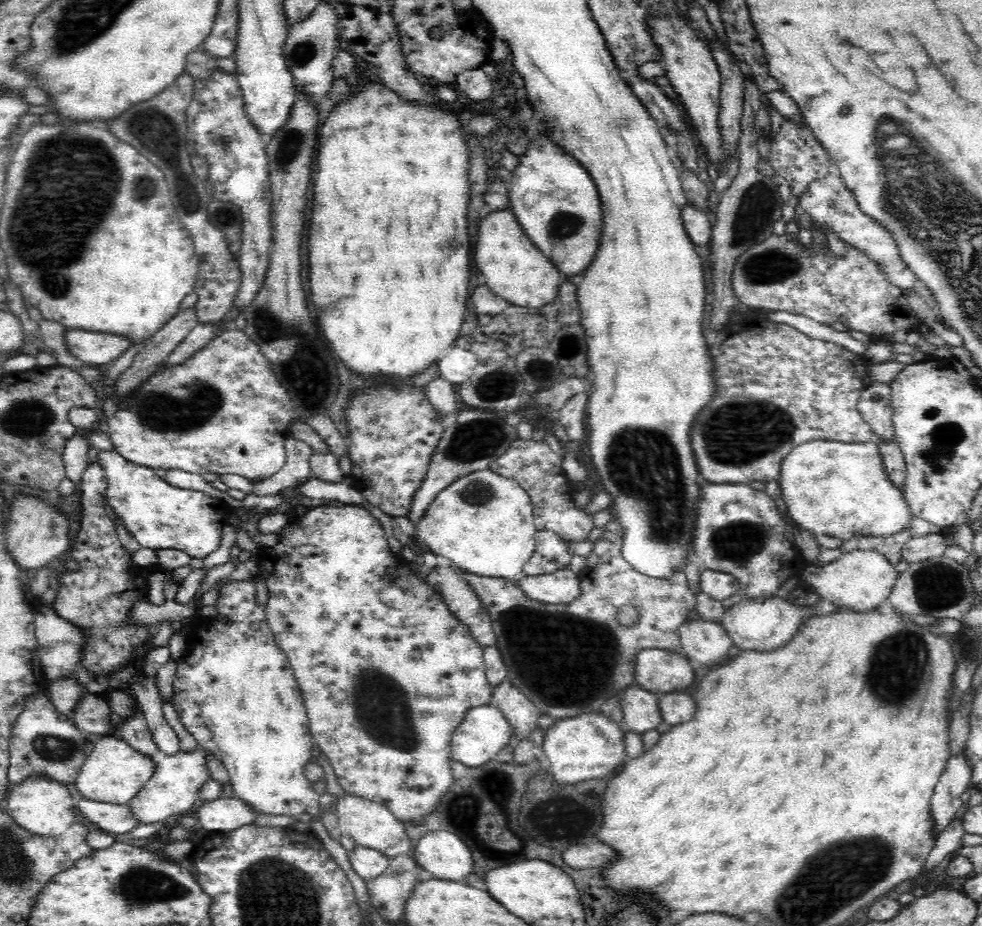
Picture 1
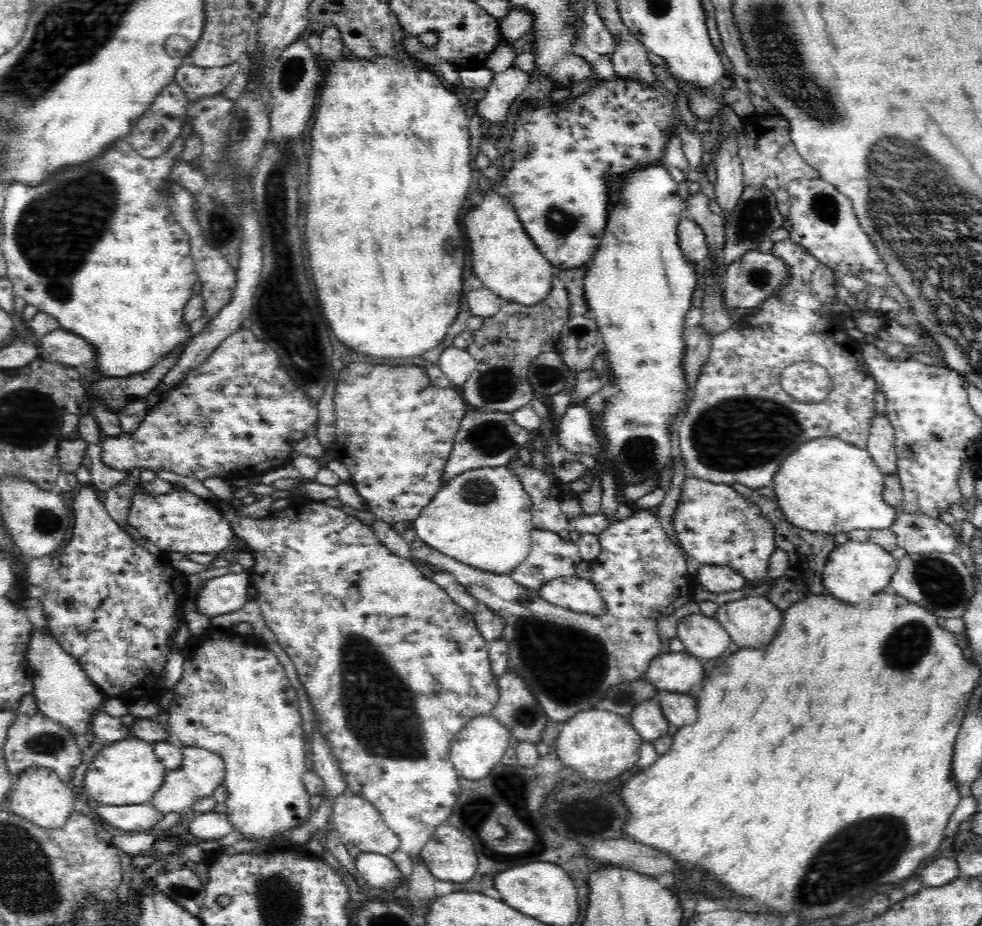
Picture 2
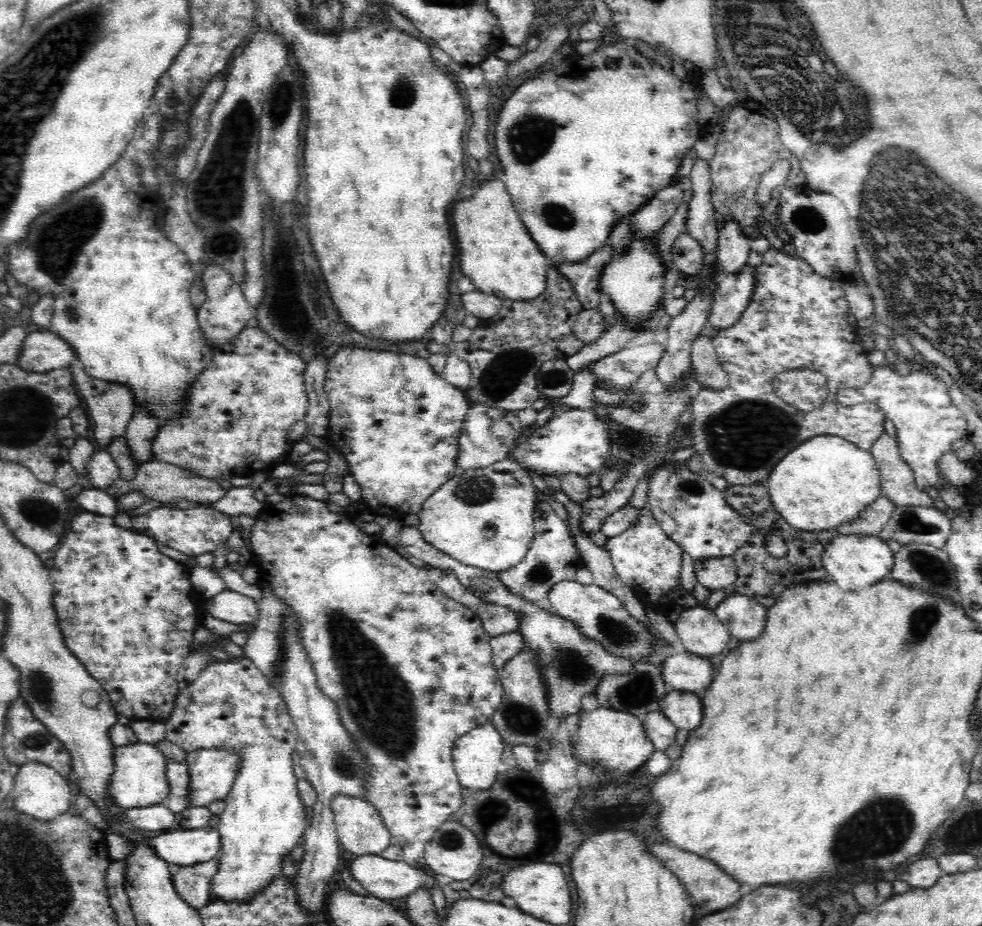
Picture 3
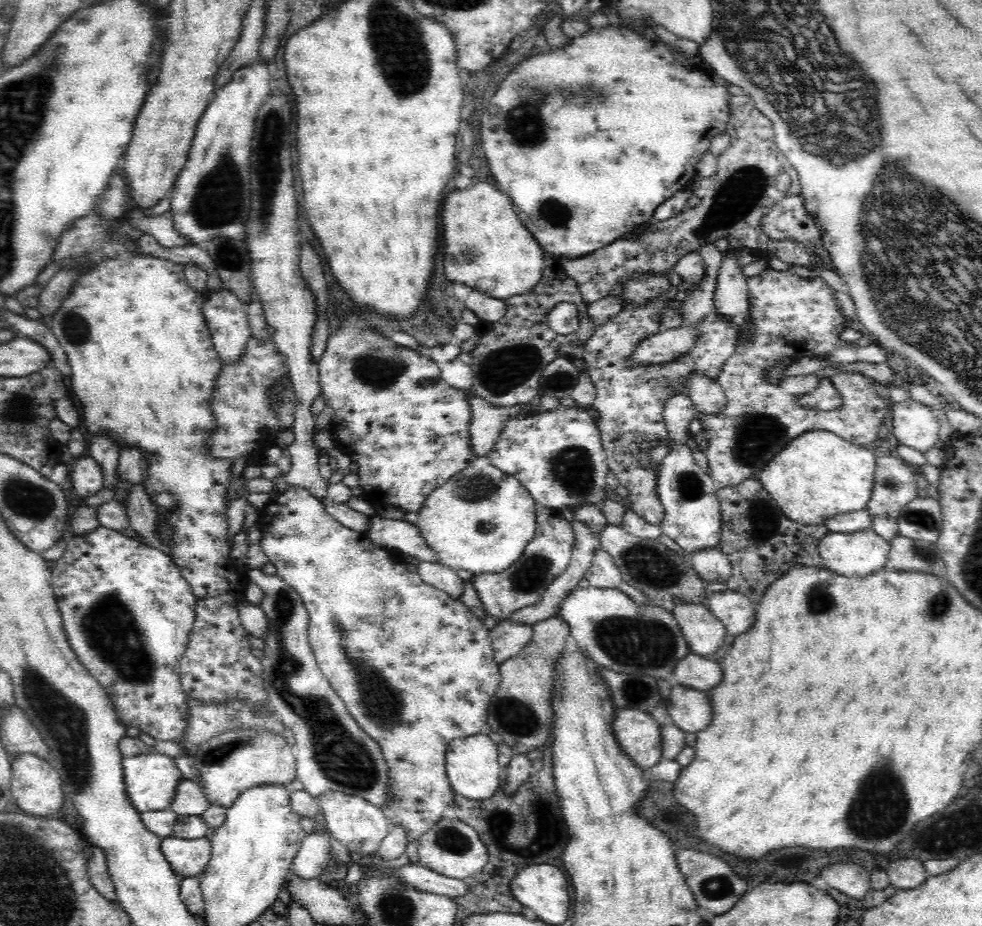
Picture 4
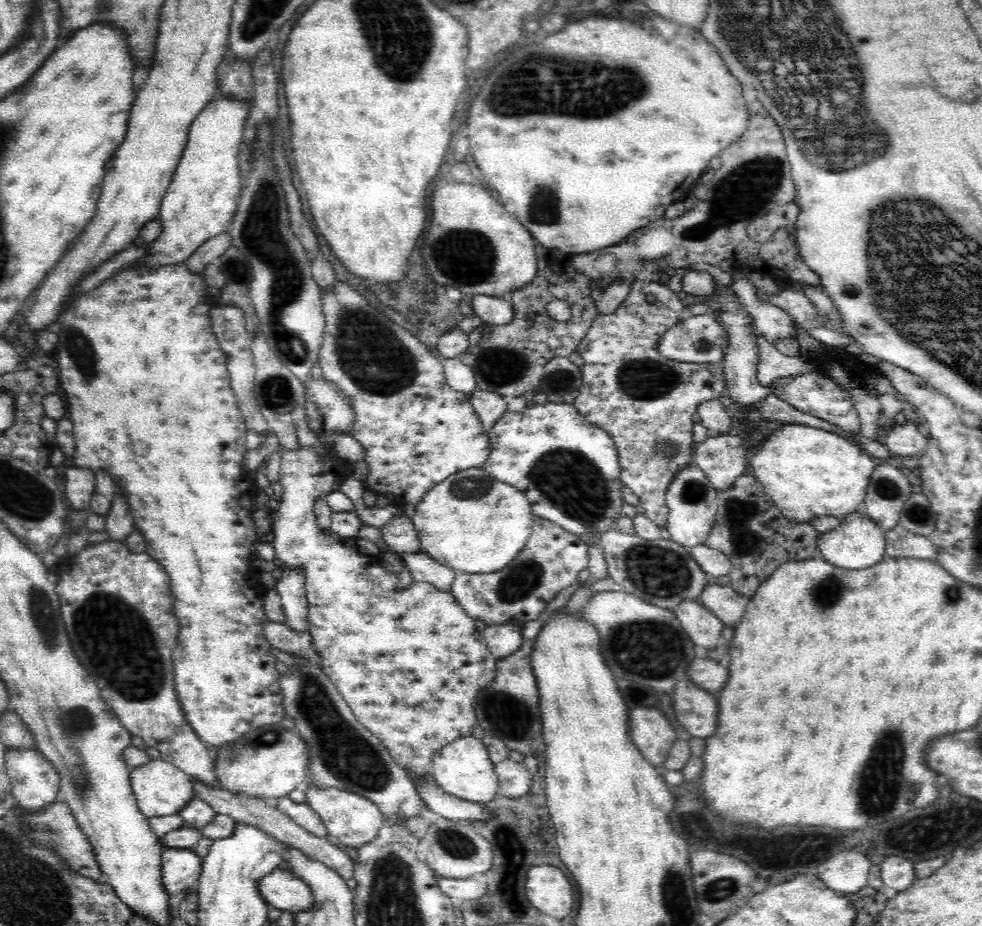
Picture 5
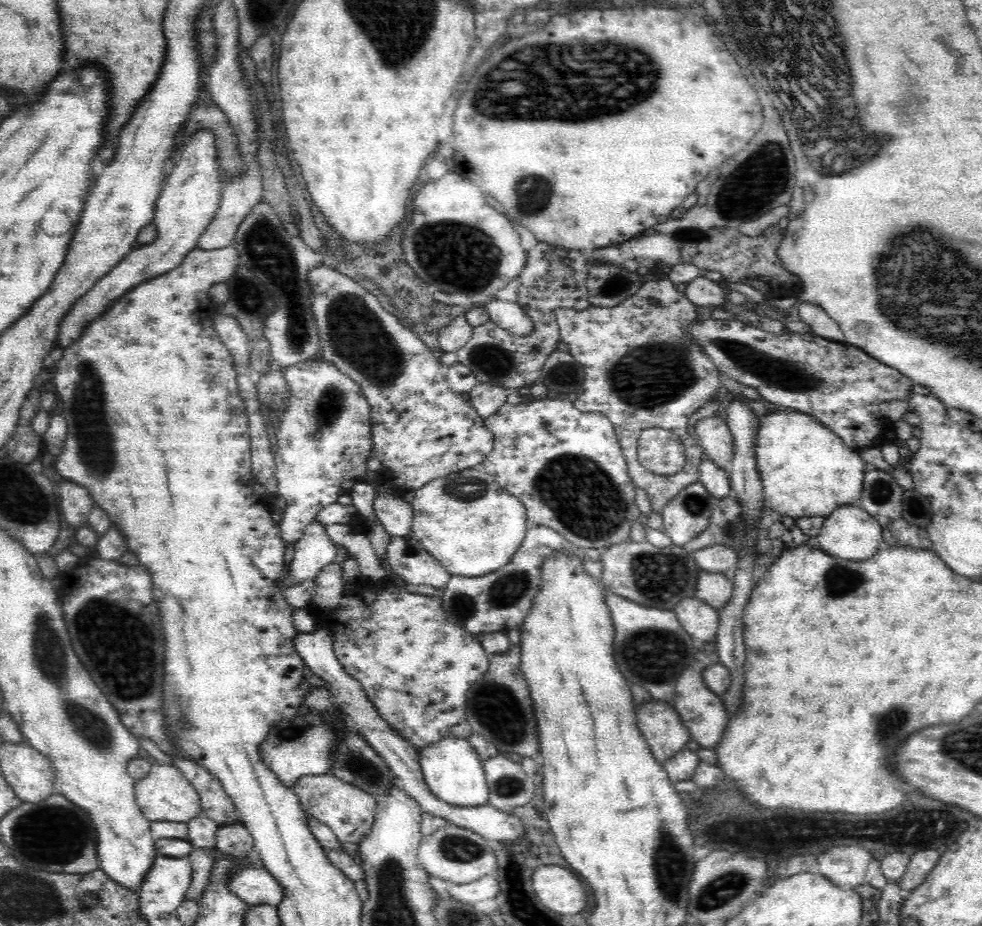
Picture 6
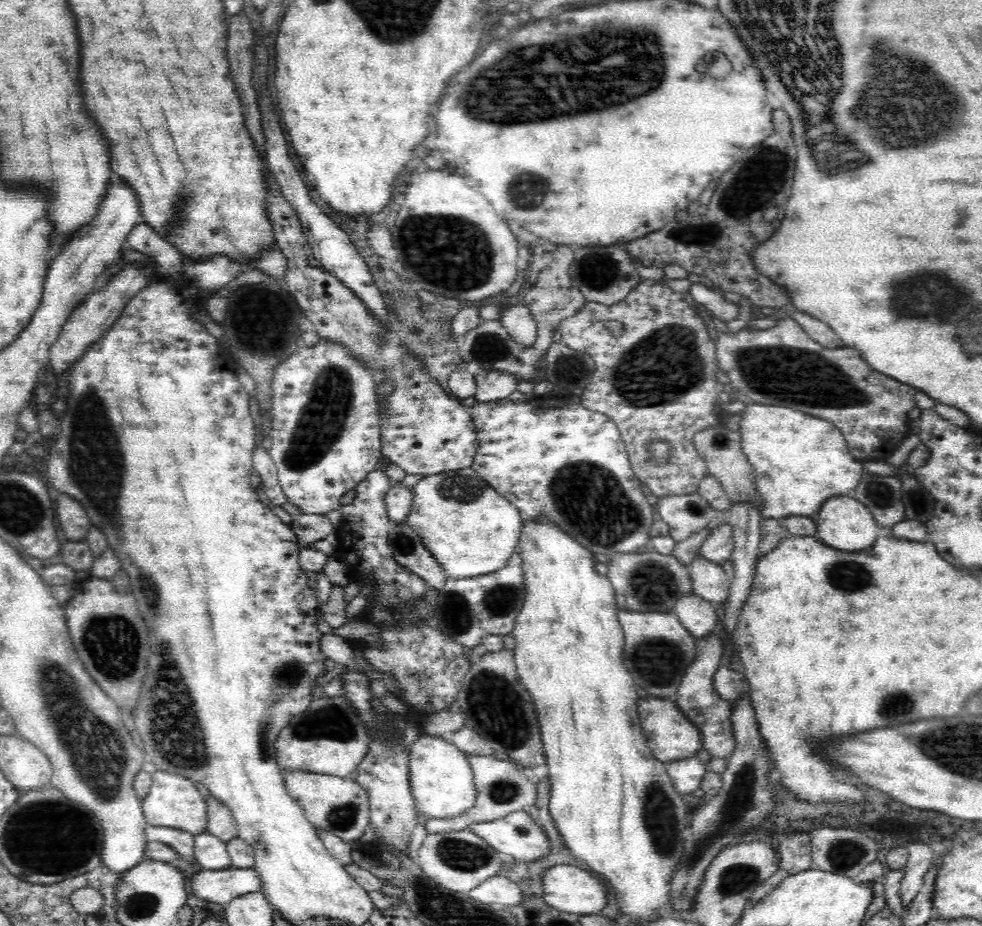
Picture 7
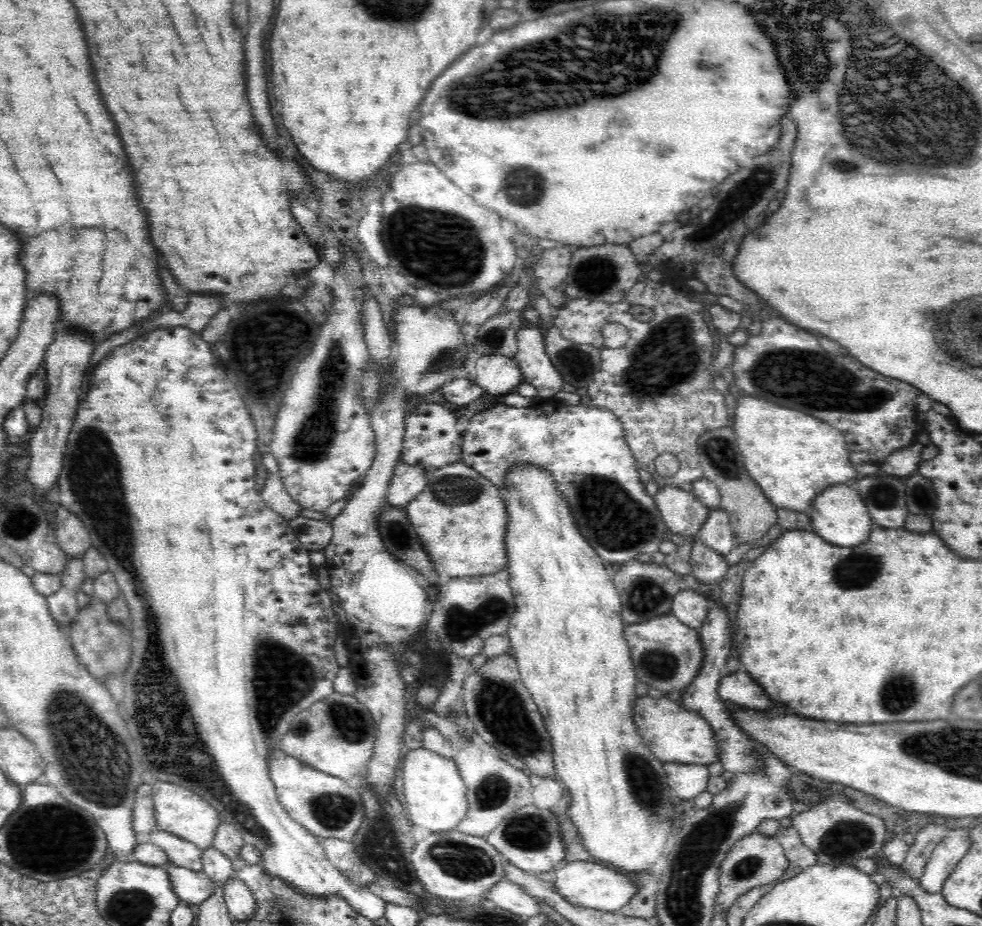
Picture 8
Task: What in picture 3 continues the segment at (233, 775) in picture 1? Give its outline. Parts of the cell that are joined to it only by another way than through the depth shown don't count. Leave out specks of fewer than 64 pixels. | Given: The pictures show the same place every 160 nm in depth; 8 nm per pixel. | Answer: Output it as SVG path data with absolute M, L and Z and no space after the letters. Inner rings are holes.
M228 637L221 642L221 646L232 656L232 660L224 662L214 659L207 662L205 669L178 693L170 718L165 722L165 738L187 752L216 747L233 750L240 755L241 765L232 788L226 795L226 808L219 814L219 870L211 880L210 888L213 898L227 902L244 902L254 898L260 889L265 889L278 874L282 874L284 857L303 842L308 823L294 775L298 731L286 709L286 701L270 685L270 681L266 680L266 676L254 665L254 661L245 656L240 646L232 643Z

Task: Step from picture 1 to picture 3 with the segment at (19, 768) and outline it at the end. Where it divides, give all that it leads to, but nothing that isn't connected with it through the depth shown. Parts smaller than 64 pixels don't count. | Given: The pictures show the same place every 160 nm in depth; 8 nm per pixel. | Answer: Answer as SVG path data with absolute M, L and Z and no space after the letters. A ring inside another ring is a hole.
M18 698L10 706L8 716L6 716L4 754L5 760L13 768L26 764L26 762L34 761L51 766L64 777L70 777L72 775L72 765L70 765L72 757L70 757L70 751L62 746L62 742L54 737L42 722L38 721L34 713L32 713L32 710L30 710L30 707L22 698Z

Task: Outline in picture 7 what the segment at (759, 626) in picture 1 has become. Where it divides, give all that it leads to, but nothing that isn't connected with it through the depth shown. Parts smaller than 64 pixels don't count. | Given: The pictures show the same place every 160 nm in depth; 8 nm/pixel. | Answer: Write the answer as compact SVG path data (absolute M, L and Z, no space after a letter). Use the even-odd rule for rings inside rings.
M699 555L687 565L693 584L693 594L713 603L726 600L731 583L721 564Z

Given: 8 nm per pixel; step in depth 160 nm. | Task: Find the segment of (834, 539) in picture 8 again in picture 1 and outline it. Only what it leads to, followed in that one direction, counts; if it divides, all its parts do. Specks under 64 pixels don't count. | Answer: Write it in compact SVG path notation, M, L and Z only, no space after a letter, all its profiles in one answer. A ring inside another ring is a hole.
M860 549L844 553L823 567L816 568L810 566L810 562L808 562L808 567L801 572L800 576L805 580L808 576L806 584L809 584L821 598L826 598L844 609L868 611L875 610L887 600L899 573L881 552ZM808 568L812 574L806 574Z

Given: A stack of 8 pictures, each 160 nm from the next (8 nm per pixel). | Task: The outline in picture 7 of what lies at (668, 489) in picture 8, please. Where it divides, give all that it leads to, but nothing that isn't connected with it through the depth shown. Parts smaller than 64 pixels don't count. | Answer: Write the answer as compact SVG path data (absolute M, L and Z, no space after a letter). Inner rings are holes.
M700 494L667 495L658 500L656 512L669 526L669 535L678 543L706 527L725 522L727 512L710 506Z

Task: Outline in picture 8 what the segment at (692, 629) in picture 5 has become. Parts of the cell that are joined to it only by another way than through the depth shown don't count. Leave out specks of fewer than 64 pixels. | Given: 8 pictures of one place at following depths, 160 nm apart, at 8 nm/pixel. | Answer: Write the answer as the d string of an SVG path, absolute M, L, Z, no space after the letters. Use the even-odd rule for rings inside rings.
M680 590L674 595L671 612L680 622L700 631L702 623L710 610L709 596L695 590Z

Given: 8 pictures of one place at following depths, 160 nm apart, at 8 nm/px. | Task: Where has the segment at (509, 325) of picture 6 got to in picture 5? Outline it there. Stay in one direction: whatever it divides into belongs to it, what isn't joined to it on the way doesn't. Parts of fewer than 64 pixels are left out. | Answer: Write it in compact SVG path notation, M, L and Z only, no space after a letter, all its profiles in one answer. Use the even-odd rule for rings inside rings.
M476 295L470 302L473 312L483 322L501 325L510 322L514 316L514 307L509 298Z

